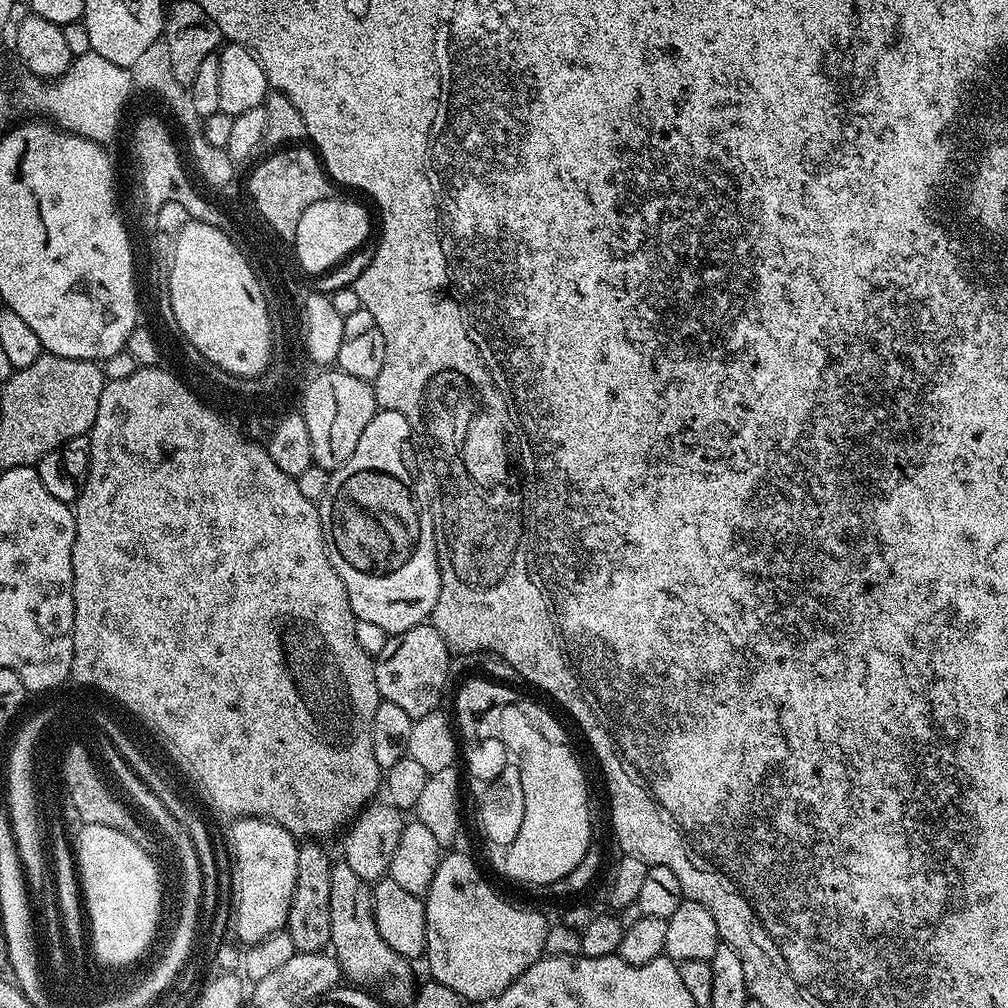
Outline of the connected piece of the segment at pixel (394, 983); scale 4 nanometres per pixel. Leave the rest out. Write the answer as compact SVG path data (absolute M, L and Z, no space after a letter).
M344 862L332 864L330 874L330 934L331 951L340 964L341 973L348 976L353 985L364 990L371 990L385 1005L411 1005L416 995L418 979L412 973L413 965L398 950L386 946L374 918L372 905L372 884L358 878Z

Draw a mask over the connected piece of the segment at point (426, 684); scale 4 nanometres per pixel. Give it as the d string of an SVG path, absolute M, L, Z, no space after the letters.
M425 622L405 632L389 635L385 640L388 641L381 646L380 653L375 653L374 656L381 700L395 702L413 718L437 711L441 707L440 699L444 696L444 687L448 684L448 659L450 659L448 643L442 638L442 634L438 634L432 623Z

